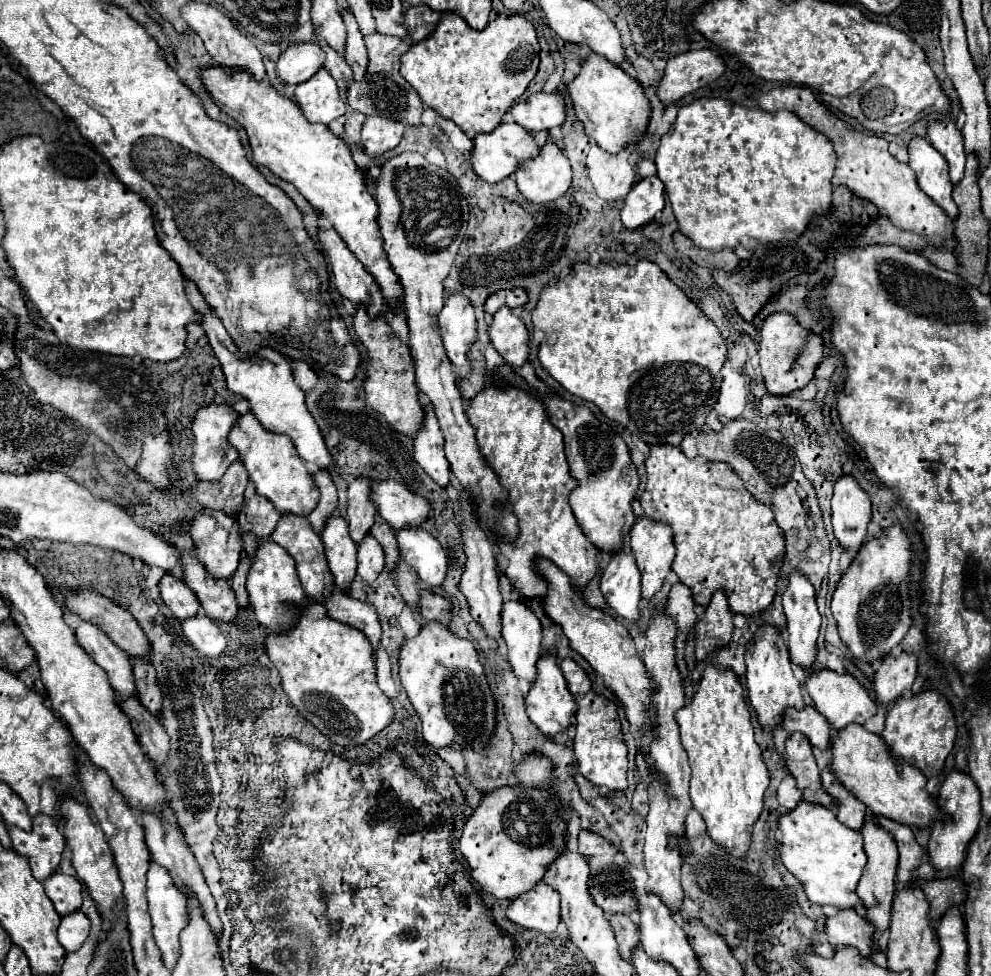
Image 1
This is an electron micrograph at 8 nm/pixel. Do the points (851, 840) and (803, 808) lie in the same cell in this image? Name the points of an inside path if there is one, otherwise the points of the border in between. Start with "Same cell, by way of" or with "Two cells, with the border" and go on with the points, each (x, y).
Same cell, by way of (805, 818)

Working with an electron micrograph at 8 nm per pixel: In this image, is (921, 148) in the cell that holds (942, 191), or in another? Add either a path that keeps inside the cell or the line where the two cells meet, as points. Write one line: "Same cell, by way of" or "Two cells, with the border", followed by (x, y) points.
Same cell, by way of (929, 169)

